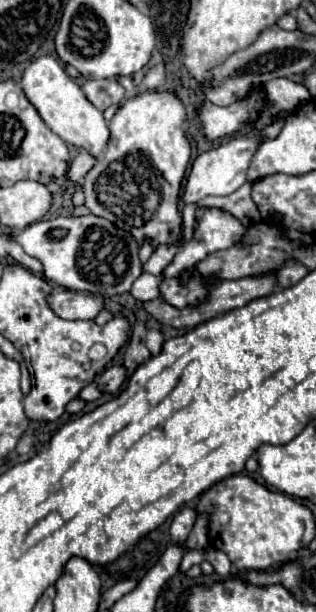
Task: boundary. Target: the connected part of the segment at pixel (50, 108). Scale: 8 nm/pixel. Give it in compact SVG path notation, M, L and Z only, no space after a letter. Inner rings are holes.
M44 55L32 60L26 66L20 84L22 84L22 90L24 90L26 98L38 110L42 120L64 142L74 144L78 148L86 148L92 156L98 156L106 148L110 130L108 130L108 124L106 124L102 112L96 110L86 100L86 96L82 94L80 86L68 76L64 66L56 58Z

